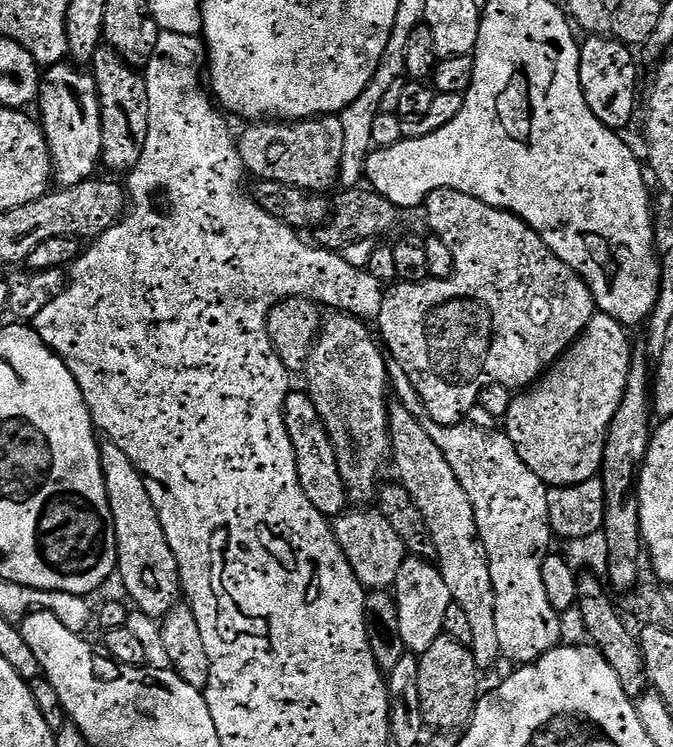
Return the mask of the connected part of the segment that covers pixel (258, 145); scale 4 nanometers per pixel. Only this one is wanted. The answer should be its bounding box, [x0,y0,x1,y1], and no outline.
[238,115,342,193]

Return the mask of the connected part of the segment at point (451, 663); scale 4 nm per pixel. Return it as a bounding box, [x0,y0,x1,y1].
[418,636,482,730]

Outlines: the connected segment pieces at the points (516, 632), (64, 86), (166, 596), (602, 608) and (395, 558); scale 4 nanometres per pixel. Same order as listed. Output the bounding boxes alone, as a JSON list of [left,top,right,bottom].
[[385,355,605,665],[38,62,102,188],[100,443,181,618],[575,575,650,702],[331,510,406,590]]

